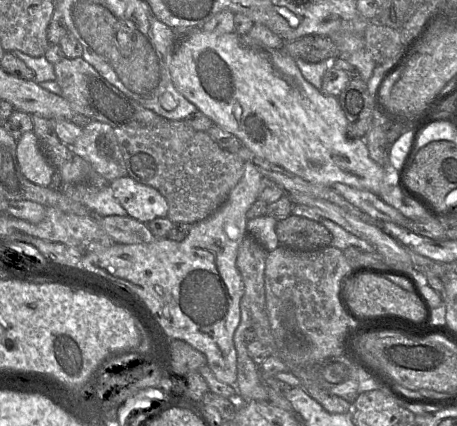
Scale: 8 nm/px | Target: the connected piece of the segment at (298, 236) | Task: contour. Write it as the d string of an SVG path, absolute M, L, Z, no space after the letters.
M297 215L278 220L276 235L281 246L311 251L331 246L332 235L321 223Z

